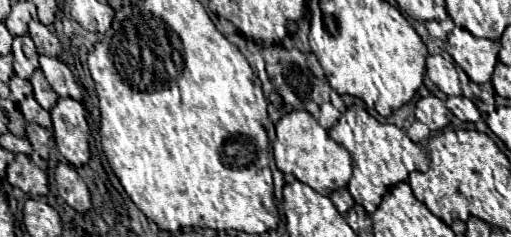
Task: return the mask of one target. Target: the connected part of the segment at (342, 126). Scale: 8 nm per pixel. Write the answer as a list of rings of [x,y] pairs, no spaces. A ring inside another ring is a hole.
[[[355,105],[347,108],[340,121],[328,133],[352,155],[354,175],[348,183],[348,191],[354,197],[354,201],[362,205],[368,213],[376,211],[376,207],[382,201],[382,195],[390,187],[408,181],[410,171],[428,169],[428,157],[420,145],[414,145],[414,141],[410,141],[408,135],[396,125],[376,121],[372,115],[364,111],[364,108]]]

